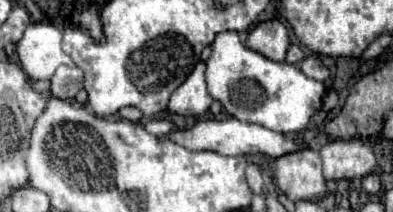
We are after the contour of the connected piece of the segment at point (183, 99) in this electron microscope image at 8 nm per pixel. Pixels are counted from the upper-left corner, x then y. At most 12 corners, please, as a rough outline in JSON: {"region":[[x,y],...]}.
{"region":[[198,62],[172,92],[170,114],[200,116],[214,100]]}

